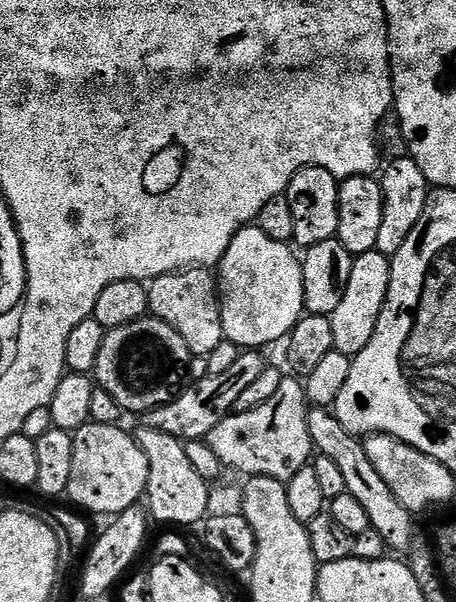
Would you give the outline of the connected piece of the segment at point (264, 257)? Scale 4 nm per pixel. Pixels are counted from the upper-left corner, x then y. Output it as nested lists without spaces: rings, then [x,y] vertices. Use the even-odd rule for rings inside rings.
[[[246,226],[231,238],[231,246],[223,254],[219,265],[219,295],[221,298],[221,317],[223,334],[226,340],[242,350],[261,350],[264,344],[284,341],[294,326],[306,315],[303,298],[303,270],[301,260],[289,249],[284,240],[270,238],[255,226]]]

